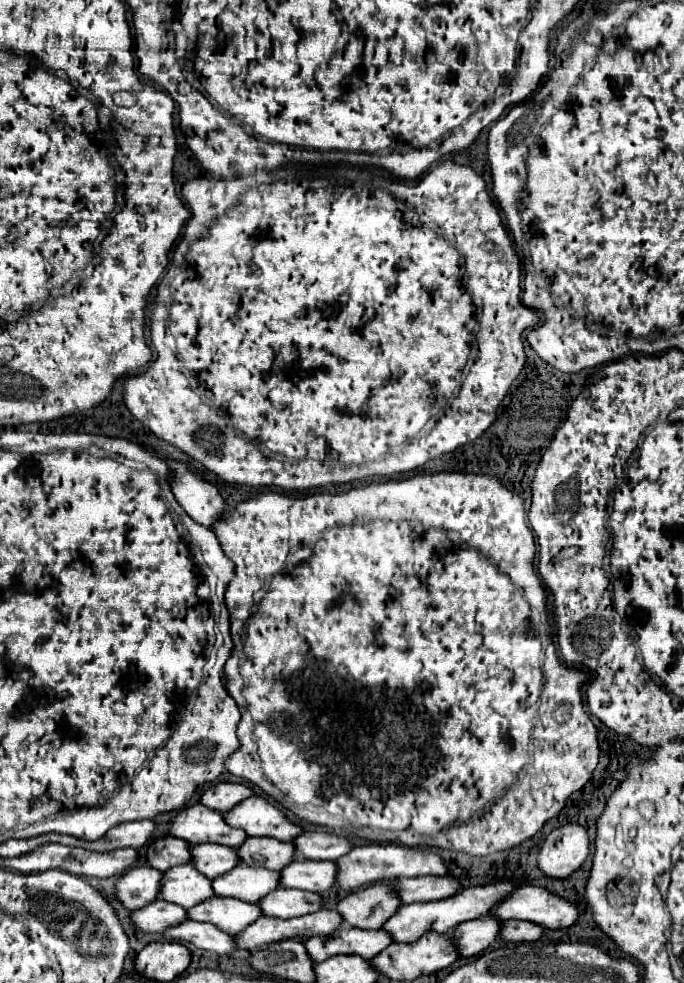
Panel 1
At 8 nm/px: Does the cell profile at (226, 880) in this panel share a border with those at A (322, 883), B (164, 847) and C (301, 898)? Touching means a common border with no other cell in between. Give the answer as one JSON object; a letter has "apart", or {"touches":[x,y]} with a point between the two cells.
{"A":{"touches":[278,878]},"B":"apart","C":{"touches":[267,893]}}

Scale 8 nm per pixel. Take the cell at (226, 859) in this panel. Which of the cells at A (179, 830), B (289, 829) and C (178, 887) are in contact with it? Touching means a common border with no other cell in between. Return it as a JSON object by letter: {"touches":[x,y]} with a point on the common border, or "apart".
{"A":{"touches":[214,843]},"B":"apart","C":{"touches":[198,871]}}

